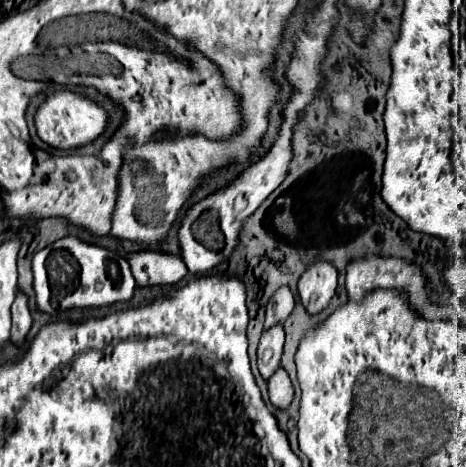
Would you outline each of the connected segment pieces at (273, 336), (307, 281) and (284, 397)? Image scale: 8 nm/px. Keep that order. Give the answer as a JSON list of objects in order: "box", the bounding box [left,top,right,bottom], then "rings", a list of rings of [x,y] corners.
[{"box":[258,325,284,379],"rings":[[[276,325],[276,329],[266,329],[258,343],[258,369],[264,379],[268,379],[280,367],[280,355],[284,345],[284,329]]]},{"box":[298,261,338,313],"rings":[[[330,261],[312,263],[298,281],[298,295],[308,313],[322,311],[332,299],[338,283],[338,269]]]},{"box":[268,367,292,409],"rings":[[[280,367],[270,379],[268,379],[268,393],[270,393],[270,401],[276,405],[276,407],[282,407],[282,409],[288,409],[290,401],[292,401],[292,381],[286,373],[284,367]]]}]

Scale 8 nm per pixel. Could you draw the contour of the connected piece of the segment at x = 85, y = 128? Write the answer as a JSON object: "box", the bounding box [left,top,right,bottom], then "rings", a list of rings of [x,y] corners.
{"box":[36,91,108,149],"rings":[[[60,91],[60,93],[50,95],[36,111],[38,135],[44,143],[48,143],[52,147],[70,149],[70,147],[84,145],[84,143],[96,139],[106,129],[106,125],[108,125],[108,113],[102,107],[94,105],[84,95],[78,95],[72,91]]]}

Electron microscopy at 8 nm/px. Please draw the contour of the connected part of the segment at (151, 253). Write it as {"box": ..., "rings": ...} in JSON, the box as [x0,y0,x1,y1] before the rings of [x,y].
{"box":[126,249,186,285],"rings":[[[140,249],[126,255],[132,275],[138,285],[174,285],[186,273],[186,265],[180,255],[166,253],[162,249]]]}

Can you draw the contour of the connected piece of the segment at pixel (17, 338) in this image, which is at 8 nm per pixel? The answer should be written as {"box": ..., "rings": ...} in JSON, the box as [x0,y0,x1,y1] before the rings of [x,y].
{"box":[12,291,32,343],"rings":[[[16,291],[16,299],[12,303],[12,341],[14,343],[22,343],[26,333],[30,331],[30,325],[32,325],[32,317],[30,317],[30,311],[28,311],[28,297],[24,291]]]}

